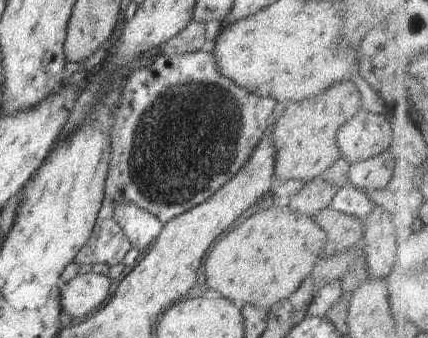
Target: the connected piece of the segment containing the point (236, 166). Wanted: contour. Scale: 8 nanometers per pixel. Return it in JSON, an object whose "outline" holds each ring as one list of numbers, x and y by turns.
{"outline":[[208,48,202,51,196,51,188,54,172,54,172,55,158,55,153,59,153,63,147,67,136,68,130,78,126,81,124,88,122,88,122,94,120,94,120,100,114,104,114,126,110,130,110,144,112,148,112,158,110,158,110,166,108,167,108,176,105,182,104,198,102,198,102,206,98,212,96,222,88,239,88,242,82,247,82,250,76,254,74,262,76,264,108,264,110,267,115,264,120,264,126,256,126,252,131,249,130,241,126,236,126,233,118,226,118,222,114,220,114,206,120,204,120,202,130,202,141,209,147,210,156,216,162,224,167,223,169,220,176,218,179,214,206,202,208,198,212,198,224,184,228,184,238,172,240,168,246,164,246,160,250,158,250,154,256,150,258,142,262,140,264,133,269,130,269,127,275,121,274,110,278,104,273,98,264,98,256,96,252,92,248,92,246,88,240,88,238,84,232,82,230,78,226,78,224,74,220,74,218,66,216,66,216,56,212,54]]}

